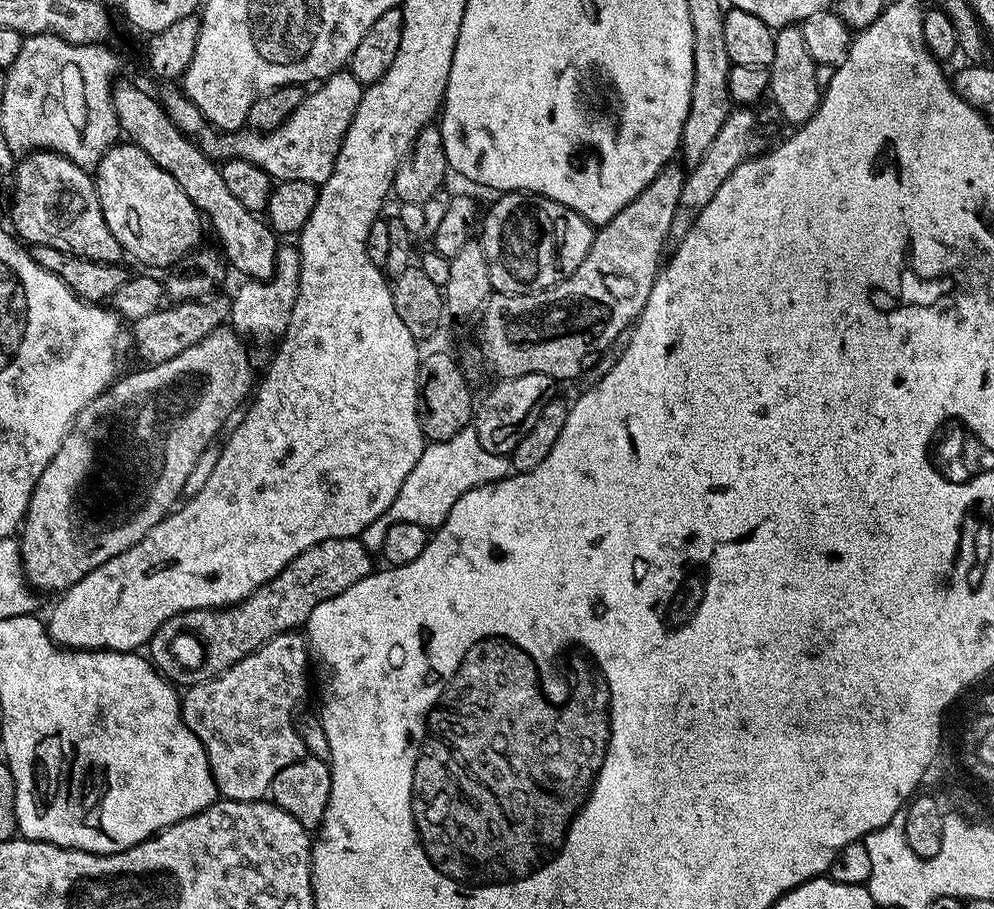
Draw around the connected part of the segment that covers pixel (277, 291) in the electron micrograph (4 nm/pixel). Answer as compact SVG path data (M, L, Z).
M299 247L276 249L276 265L274 274L268 280L245 279L244 285L231 297L232 310L230 324L241 337L249 341L257 340L260 344L279 341L288 328L290 314L294 310L294 302L298 298L300 285L300 250Z

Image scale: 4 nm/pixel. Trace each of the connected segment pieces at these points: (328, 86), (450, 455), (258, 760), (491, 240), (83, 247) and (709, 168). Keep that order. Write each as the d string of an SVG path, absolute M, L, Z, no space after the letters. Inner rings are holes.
M351 70L336 72L327 80L317 83L311 89L313 92L309 91L305 95L298 110L294 110L288 120L269 132L222 132L206 126L204 115L200 113L198 106L194 106L194 102L190 102L190 98L180 90L162 96L162 105L182 132L197 134L201 131L198 135L199 146L213 160L254 162L254 166L266 170L273 181L301 180L319 186L326 182L326 178L330 178L334 170L340 143L346 138L346 130L350 130L354 110L358 110L364 89L365 85L358 82Z
M469 426L462 429L454 438L437 440L425 447L422 458L414 462L414 470L406 474L406 482L402 482L402 490L390 502L390 506L362 534L364 545L369 552L376 554L384 541L386 530L391 524L398 522L414 522L418 526L435 530L442 522L446 522L446 514L462 498L462 494L469 492L471 488L477 488L480 484L493 484L495 480L502 480L510 472L510 460L508 456L490 454L478 442L478 434L475 427Z
M283 632L219 676L193 684L183 693L184 721L204 743L217 793L223 799L265 799L274 782L274 774L278 774L278 770L286 770L290 762L298 762L304 757L304 743L296 729L296 707L308 692L308 680L310 684L310 653L305 637L296 632Z
M506 192L492 204L492 209L482 216L482 243L486 250L486 266L490 266L490 282L496 292L506 292L517 296L531 292L545 292L567 280L586 258L592 245L593 225L589 224L574 210L544 196L526 192Z
M29 152L15 161L10 181L11 196L10 228L25 245L54 246L54 250L73 252L75 256L85 256L87 260L97 260L99 264L121 263L120 243L114 234L110 234L106 218L102 218L96 182L89 169L79 168L70 162L70 158L57 152Z
M733 107L726 122L722 122L722 126L719 127L714 142L710 142L710 146L707 147L706 154L702 154L702 158L687 169L682 194L678 197L678 210L674 210L674 219L670 221L669 241L678 242L692 229L700 211L712 201L714 194L718 194L722 182L726 182L726 178L730 178L730 174L749 159L748 147L753 147L754 144L751 131L756 122L756 115L751 107Z

